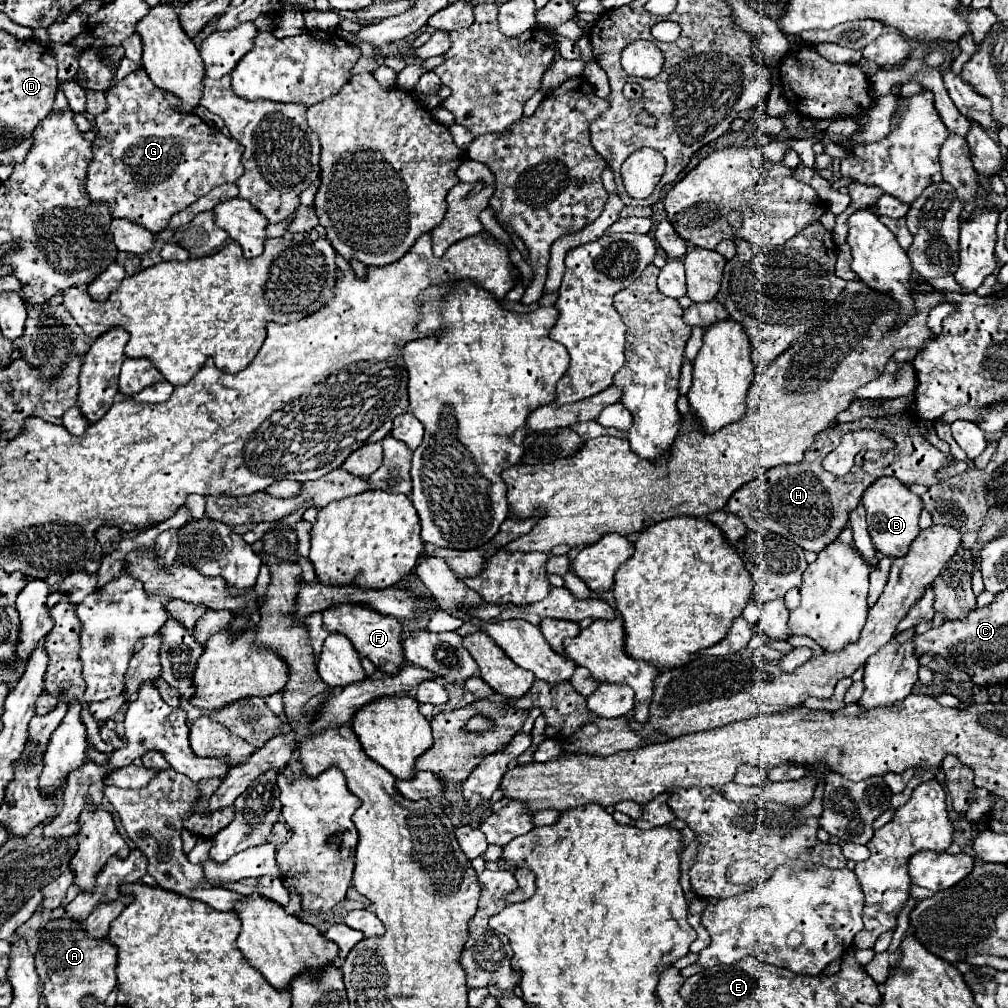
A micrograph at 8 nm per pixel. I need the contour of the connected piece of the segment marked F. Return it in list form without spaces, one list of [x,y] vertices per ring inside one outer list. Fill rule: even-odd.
[[[339,605],[323,613],[323,623],[329,633],[345,635],[355,647],[355,651],[361,657],[367,657],[379,671],[387,675],[395,675],[397,671],[401,671],[405,655],[403,655],[403,629],[397,619],[381,617],[381,613],[361,609],[361,605]]]

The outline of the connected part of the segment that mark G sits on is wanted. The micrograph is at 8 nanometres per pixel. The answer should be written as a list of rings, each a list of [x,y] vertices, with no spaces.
[[[145,69],[129,73],[107,93],[109,109],[97,115],[95,121],[95,143],[93,143],[93,161],[87,175],[87,193],[95,201],[107,201],[111,215],[115,219],[129,219],[151,233],[161,233],[167,229],[171,217],[199,197],[207,195],[213,187],[223,183],[235,183],[243,175],[243,145],[225,137],[219,129],[215,131],[203,123],[197,115],[181,115],[167,105],[165,95],[157,89],[147,77]]]

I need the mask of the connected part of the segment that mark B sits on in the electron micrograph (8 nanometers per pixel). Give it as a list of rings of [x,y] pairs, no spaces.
[[[881,477],[869,485],[869,489],[861,497],[861,505],[867,511],[867,525],[869,535],[879,553],[887,557],[901,557],[909,551],[909,545],[919,535],[919,513],[923,509],[921,497],[913,495],[899,479],[895,477]]]

